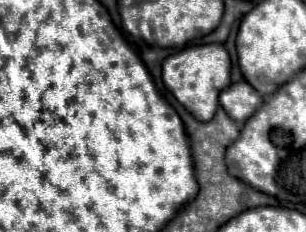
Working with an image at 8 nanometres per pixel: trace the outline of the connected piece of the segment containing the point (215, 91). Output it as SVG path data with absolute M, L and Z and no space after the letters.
M221 44L187 46L163 62L163 82L171 94L201 122L213 118L219 108L219 94L231 84L231 58Z

